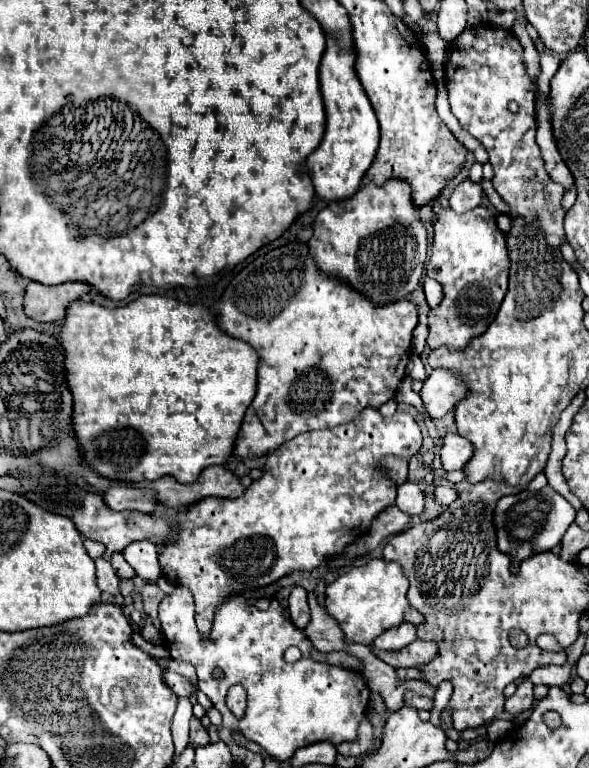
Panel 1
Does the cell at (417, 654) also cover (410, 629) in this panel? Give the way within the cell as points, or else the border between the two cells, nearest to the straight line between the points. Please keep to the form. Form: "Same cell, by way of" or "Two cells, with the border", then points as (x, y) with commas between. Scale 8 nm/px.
Two cells, with the border (373, 648), (385, 653), (388, 653), (389, 651), (394, 652), (402, 650), (409, 645), (412, 645), (413, 642), (416, 642), (418, 639)

